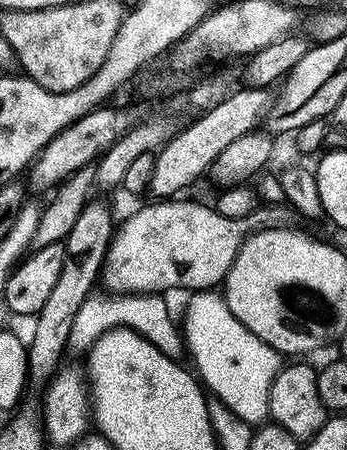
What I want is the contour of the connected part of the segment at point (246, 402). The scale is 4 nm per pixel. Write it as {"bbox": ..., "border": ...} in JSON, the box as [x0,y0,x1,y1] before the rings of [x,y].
{"bbox":[181,291,281,427],"border":[[[199,291],[187,305],[187,314],[181,321],[181,333],[185,338],[185,349],[195,360],[194,372],[198,380],[210,391],[210,394],[225,405],[240,418],[243,423],[252,427],[258,427],[268,420],[271,408],[269,407],[269,395],[273,387],[273,379],[279,374],[281,368],[281,354],[269,343],[257,339],[253,331],[246,329],[242,323],[229,311],[226,301],[215,291]]]}

